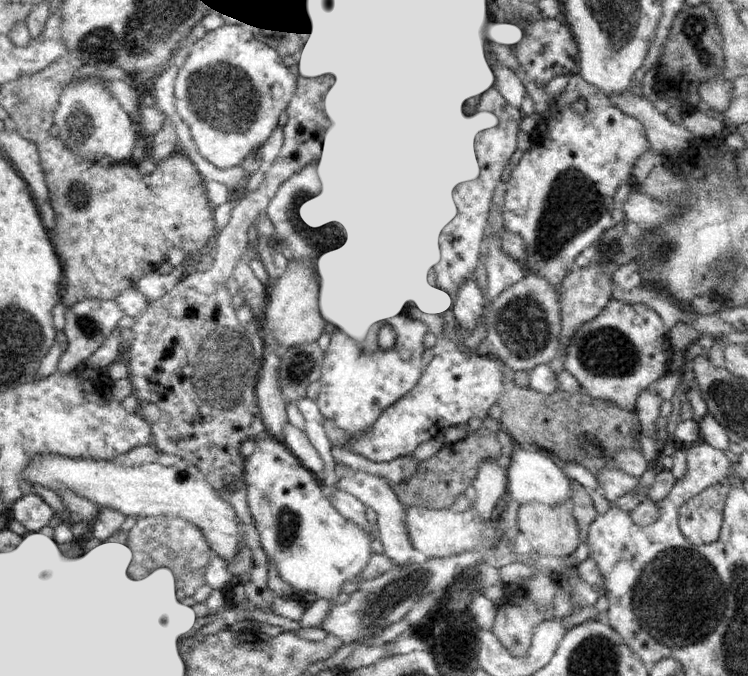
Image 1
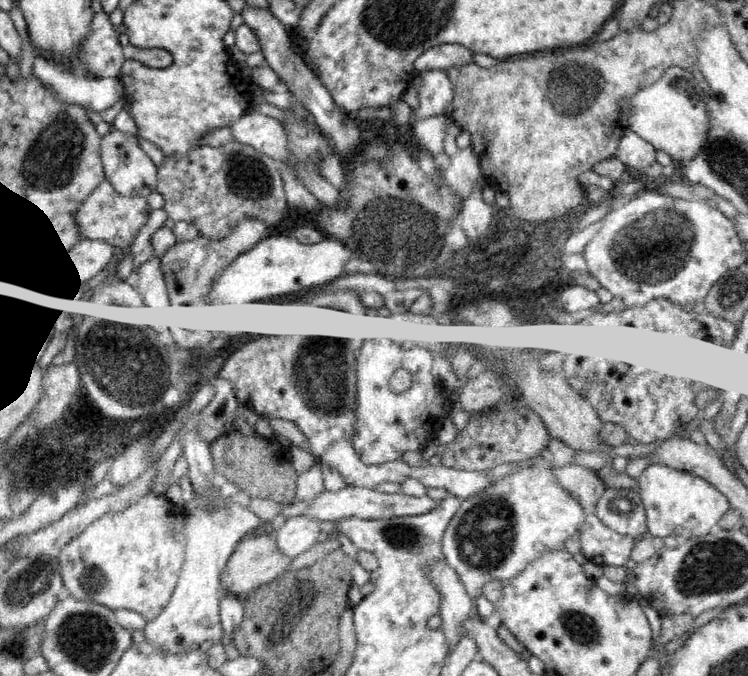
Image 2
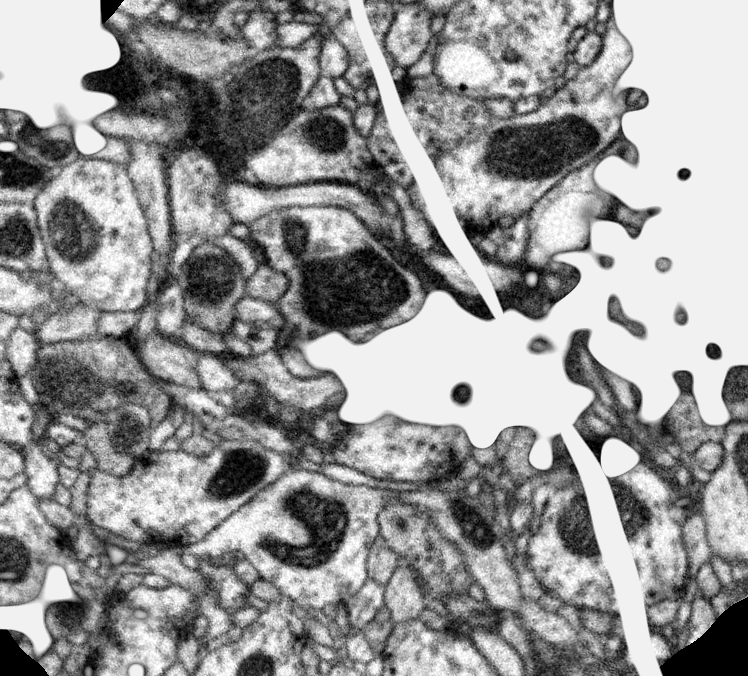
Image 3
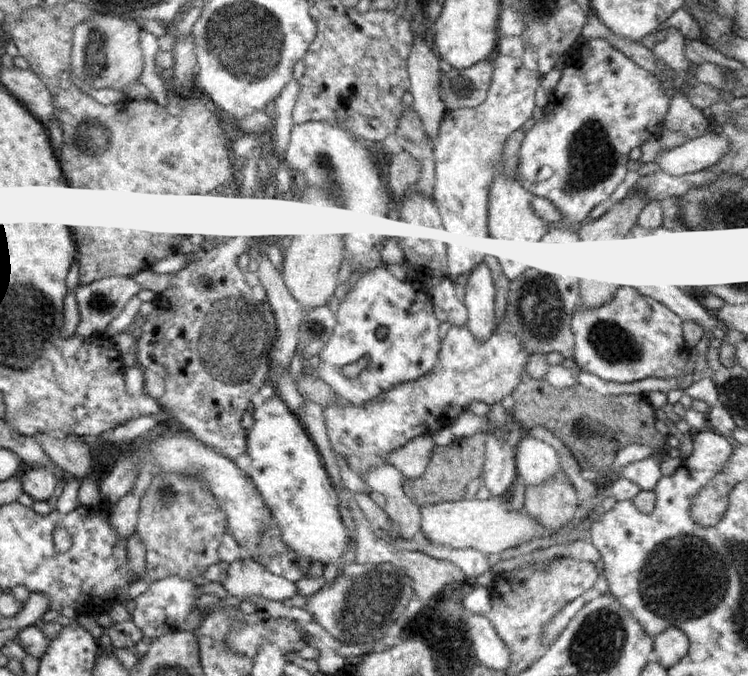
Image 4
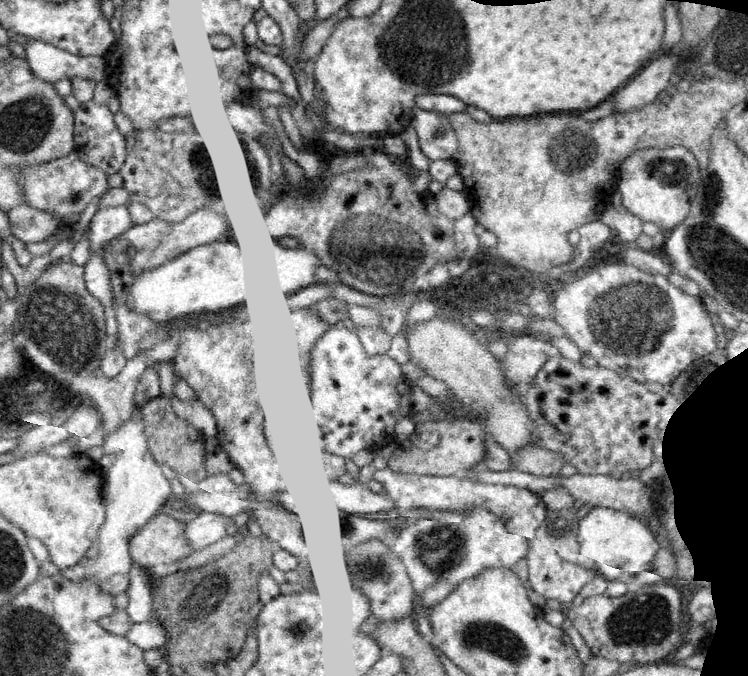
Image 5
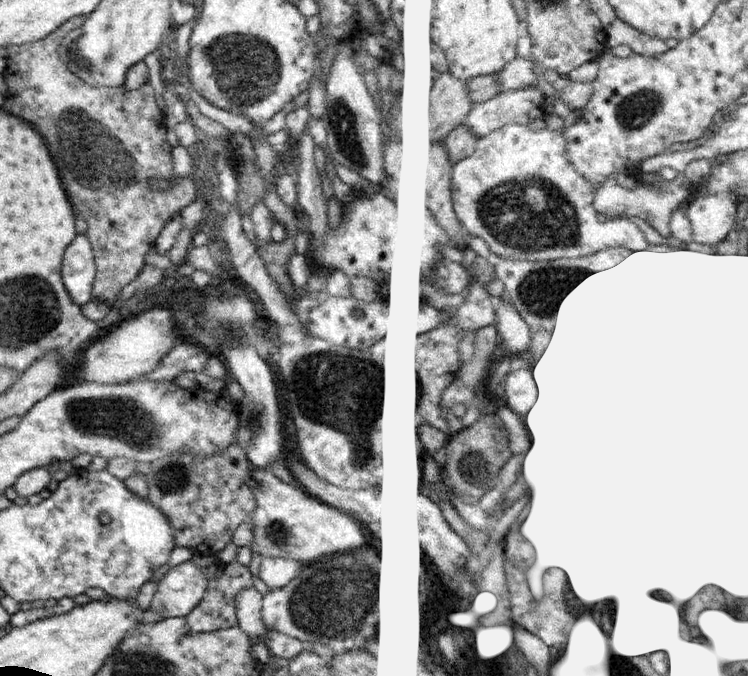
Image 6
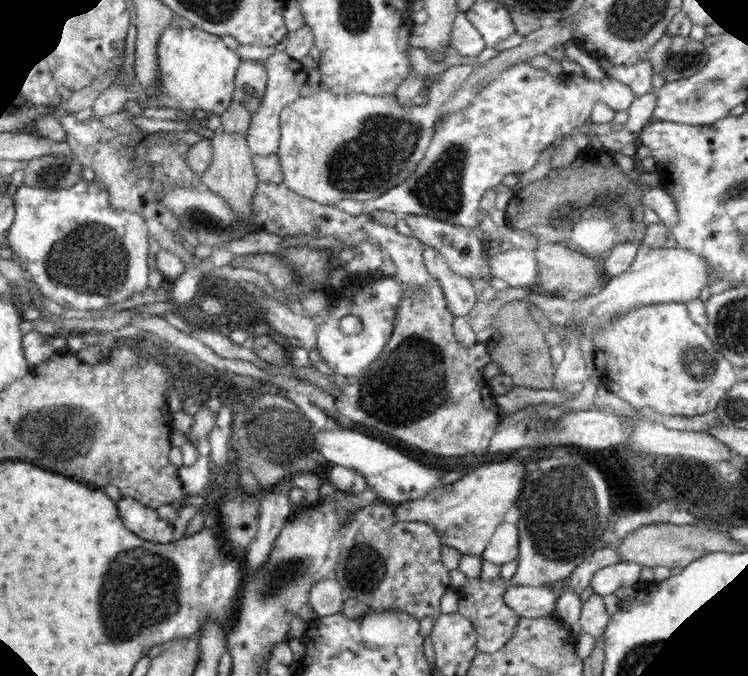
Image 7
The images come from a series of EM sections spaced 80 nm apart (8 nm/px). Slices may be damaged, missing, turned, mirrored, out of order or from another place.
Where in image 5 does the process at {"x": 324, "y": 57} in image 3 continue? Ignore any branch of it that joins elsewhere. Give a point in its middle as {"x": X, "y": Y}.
{"x": 31, "y": 225}

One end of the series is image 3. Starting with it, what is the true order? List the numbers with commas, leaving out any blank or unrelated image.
3, 6, 7, 2, 5, 4, 1

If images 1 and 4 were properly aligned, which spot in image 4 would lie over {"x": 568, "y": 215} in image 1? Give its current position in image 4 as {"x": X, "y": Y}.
{"x": 581, "y": 172}

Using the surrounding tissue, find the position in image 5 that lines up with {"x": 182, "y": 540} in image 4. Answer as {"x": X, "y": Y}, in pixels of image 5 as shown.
{"x": 160, "y": 162}

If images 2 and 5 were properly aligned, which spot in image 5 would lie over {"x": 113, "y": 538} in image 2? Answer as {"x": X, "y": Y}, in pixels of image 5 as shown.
{"x": 42, "y": 481}

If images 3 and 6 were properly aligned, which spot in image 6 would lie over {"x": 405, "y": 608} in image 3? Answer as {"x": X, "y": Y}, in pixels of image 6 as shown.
{"x": 461, "y": 85}

